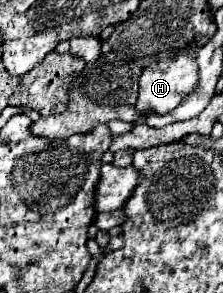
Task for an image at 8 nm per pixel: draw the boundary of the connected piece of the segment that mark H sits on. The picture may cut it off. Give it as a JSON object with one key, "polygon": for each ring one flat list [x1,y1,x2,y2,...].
{"polygon":[[178,54,178,58,168,58,168,60,150,64,150,68,144,68,140,74,140,90,138,90,136,110,144,118,150,114,164,116,168,112,172,112,188,92,192,92,196,82,198,82,198,66,196,66,196,60,188,54]]}

